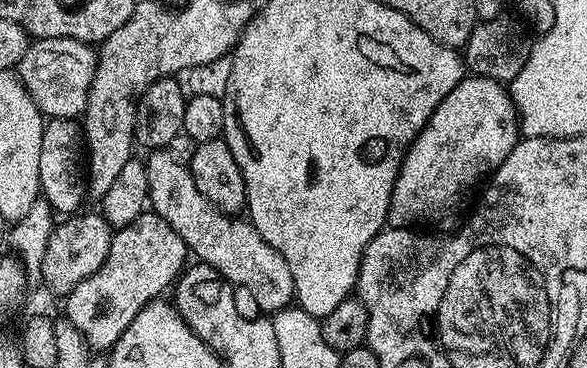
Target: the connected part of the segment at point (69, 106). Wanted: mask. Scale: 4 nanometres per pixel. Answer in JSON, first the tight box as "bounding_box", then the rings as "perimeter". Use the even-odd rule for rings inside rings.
{"bounding_box":[16,38,98,120],"perimeter":[[[48,38],[31,43],[24,58],[20,58],[16,65],[16,71],[43,117],[72,120],[81,117],[86,111],[97,65],[98,58],[91,45],[72,38]]]}

